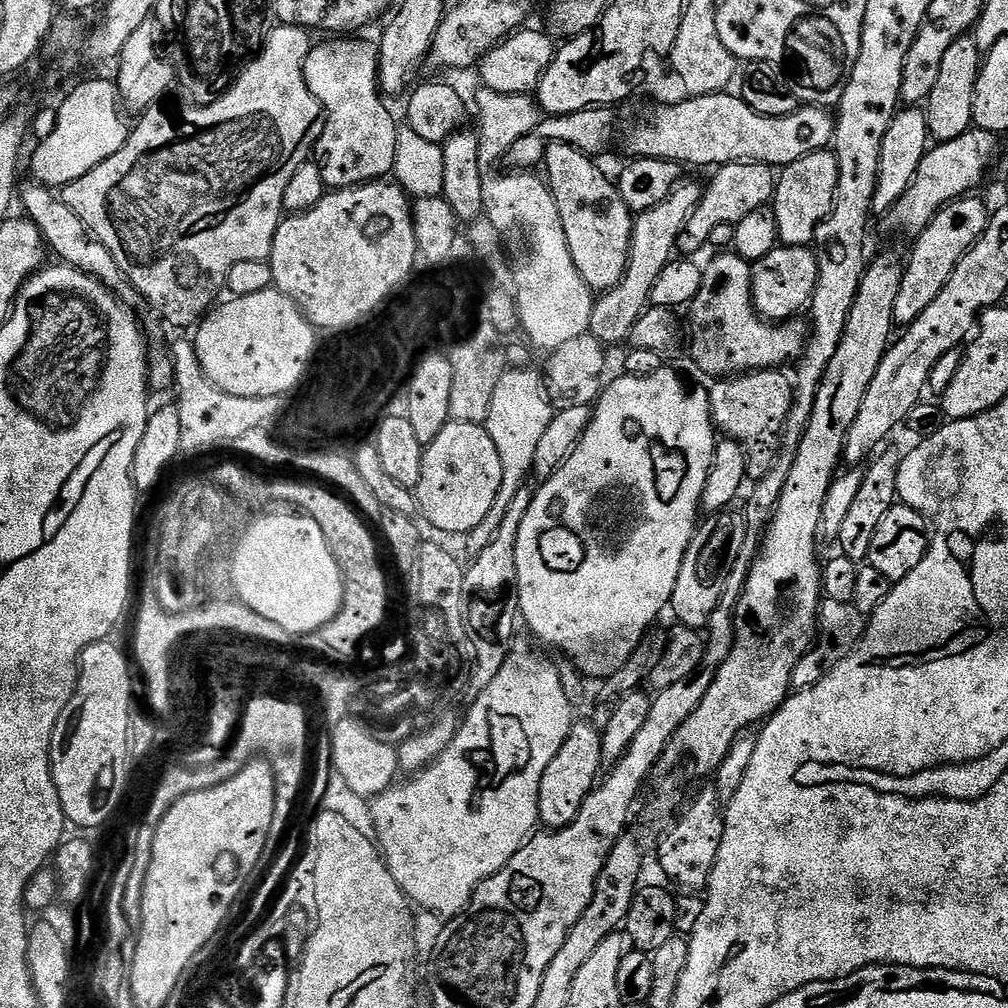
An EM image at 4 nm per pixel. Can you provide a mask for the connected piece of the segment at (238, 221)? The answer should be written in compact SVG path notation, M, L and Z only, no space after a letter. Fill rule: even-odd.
M281 23L273 27L267 33L264 47L260 49L258 55L249 60L246 67L229 83L226 91L219 93L215 98L201 103L200 108L192 108L189 112L184 112L177 118L176 136L180 140L168 140L165 144L159 144L156 141L156 120L152 114L144 114L139 117L140 120L129 131L128 141L106 162L94 166L90 174L82 174L74 182L64 185L62 189L62 199L68 203L70 210L82 218L88 231L101 240L114 254L114 262L124 271L128 277L128 283L136 289L141 297L145 296L170 323L176 328L188 328L199 325L204 319L206 313L217 303L216 295L225 291L228 283L228 275L238 262L252 262L254 260L268 260L272 254L272 243L274 234L278 230L282 219L282 213L285 211L283 204L283 195L286 191L287 183L294 177L294 172L309 159L317 141L318 125L322 120L322 109L318 98L310 92L306 84L306 78L303 77L303 64L306 62L307 54L311 51L314 40L308 36L309 29L300 27L296 24Z

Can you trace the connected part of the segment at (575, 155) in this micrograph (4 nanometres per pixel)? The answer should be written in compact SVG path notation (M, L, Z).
M549 143L544 149L542 168L548 171L546 183L554 202L558 206L558 218L562 218L562 226L566 234L566 242L570 246L570 254L574 258L574 266L578 266L578 274L588 283L589 288L603 294L624 274L628 265L628 251L632 241L634 213L623 201L622 194L612 180L595 164L589 153L578 150L570 144Z

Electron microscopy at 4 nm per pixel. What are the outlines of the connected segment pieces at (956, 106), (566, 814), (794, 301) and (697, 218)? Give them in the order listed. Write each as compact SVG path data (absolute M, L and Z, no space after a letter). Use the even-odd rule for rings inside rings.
M971 35L959 36L942 57L942 66L938 66L938 82L930 90L926 101L928 134L933 141L953 140L973 127L974 90L982 63L982 53Z
M580 722L573 723L566 742L562 742L562 750L554 754L550 766L546 766L546 774L542 774L542 782L538 790L538 814L539 823L545 829L565 828L570 826L570 822L574 822L574 818L578 818L578 810L582 810L582 802L586 802L586 798L596 787L598 777L606 764L602 742L599 727L595 728L592 724L580 724Z
M777 246L752 264L752 305L769 322L788 322L795 312L800 312L812 303L812 295L818 282L818 262L815 251L808 246Z
M733 162L715 169L716 177L703 189L698 206L692 211L686 229L686 240L692 244L708 244L715 227L723 224L735 225L746 214L765 207L775 191L777 177L769 165L757 162Z

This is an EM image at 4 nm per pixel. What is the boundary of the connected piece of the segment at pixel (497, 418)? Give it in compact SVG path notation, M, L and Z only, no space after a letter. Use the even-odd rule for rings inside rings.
M516 368L513 372L502 372L493 397L490 398L486 421L490 438L494 438L494 446L498 446L498 458L502 458L502 486L486 518L482 518L482 522L478 522L478 526L474 526L474 530L467 533L469 553L475 554L490 546L494 534L498 534L498 526L510 507L510 501L514 499L514 494L518 494L520 488L525 487L527 480L524 479L529 479L536 447L546 431L546 426L550 426L553 415L554 404L548 397L548 385L539 371L536 373L528 368Z

